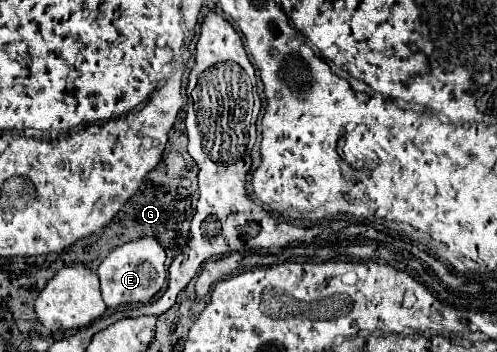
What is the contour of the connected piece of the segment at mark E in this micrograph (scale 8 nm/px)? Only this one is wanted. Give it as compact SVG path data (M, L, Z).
M140 237L136 241L128 241L118 245L98 267L100 289L104 303L112 309L126 303L148 303L166 281L166 249L160 245L156 237Z

